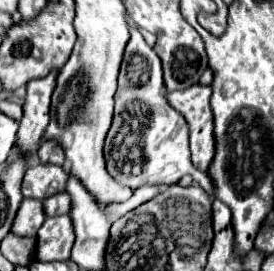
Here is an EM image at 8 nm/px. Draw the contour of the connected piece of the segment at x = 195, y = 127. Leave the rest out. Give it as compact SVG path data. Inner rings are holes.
M194 85L186 91L172 91L166 95L172 109L182 113L188 123L192 163L198 169L208 169L214 159L214 125L210 109L210 85Z

